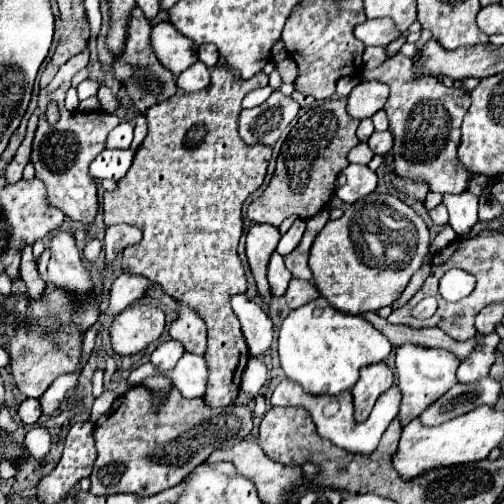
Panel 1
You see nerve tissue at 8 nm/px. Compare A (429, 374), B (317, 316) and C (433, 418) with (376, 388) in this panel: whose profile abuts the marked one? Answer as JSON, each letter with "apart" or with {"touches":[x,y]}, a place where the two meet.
{"A":{"touches":[395,377]},"B":{"touches":[360,370]},"C":"apart"}

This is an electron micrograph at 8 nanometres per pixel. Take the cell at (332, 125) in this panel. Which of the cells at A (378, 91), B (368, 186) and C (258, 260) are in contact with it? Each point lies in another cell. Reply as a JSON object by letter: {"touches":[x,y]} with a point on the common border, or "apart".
{"A":{"touches":[348,112]},"B":{"touches":[336,178]},"C":{"touches":[267,223]}}

